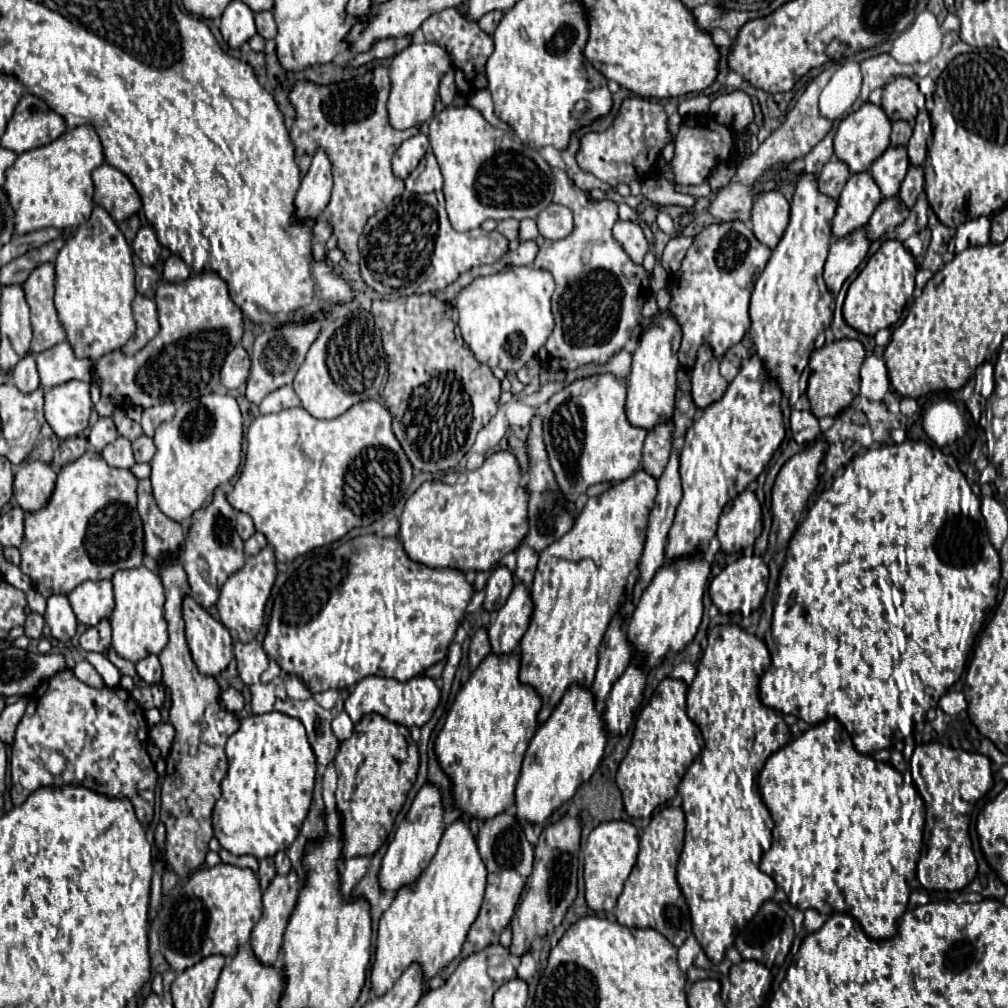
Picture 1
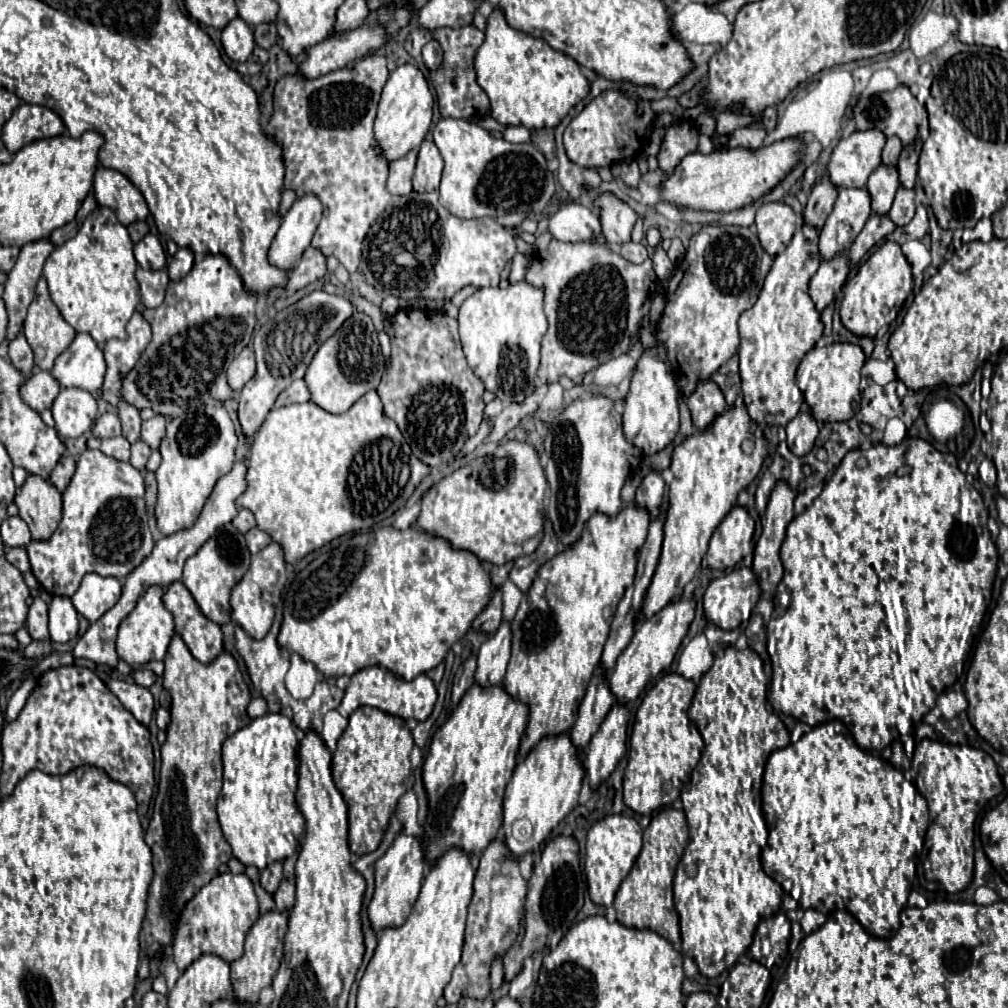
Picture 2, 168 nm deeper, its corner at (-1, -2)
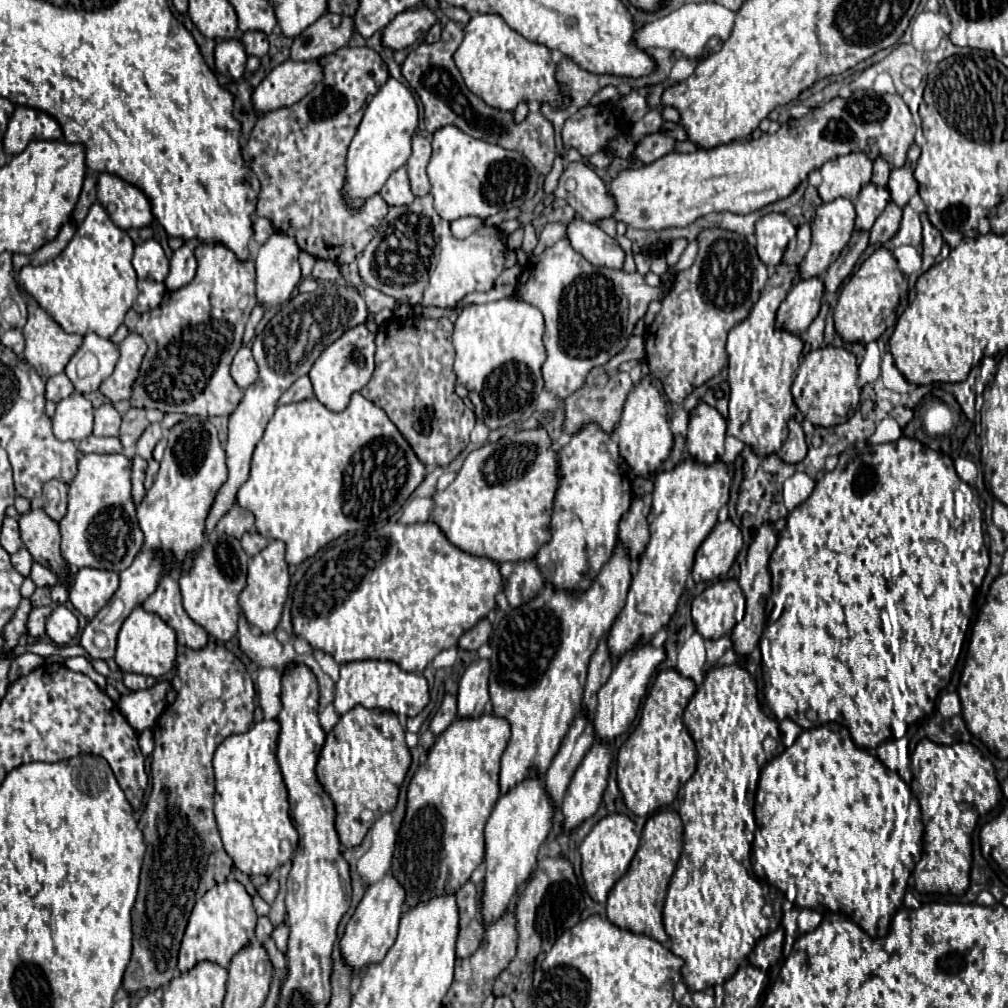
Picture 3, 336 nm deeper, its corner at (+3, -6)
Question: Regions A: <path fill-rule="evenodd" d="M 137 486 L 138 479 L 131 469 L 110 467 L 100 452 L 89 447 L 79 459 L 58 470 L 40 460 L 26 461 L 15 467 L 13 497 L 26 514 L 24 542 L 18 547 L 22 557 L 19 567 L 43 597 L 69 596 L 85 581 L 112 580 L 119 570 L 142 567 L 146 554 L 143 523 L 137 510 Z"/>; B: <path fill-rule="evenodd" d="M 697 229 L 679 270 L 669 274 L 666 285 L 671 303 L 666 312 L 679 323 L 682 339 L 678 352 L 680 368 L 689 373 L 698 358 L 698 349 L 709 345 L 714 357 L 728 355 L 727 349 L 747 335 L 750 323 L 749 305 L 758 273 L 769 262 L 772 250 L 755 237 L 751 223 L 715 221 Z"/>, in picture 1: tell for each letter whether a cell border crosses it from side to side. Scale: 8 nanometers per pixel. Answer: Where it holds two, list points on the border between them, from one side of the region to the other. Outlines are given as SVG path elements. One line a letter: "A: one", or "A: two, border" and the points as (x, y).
A: two, border (56, 470), (56, 479), (48, 502), (41, 508), (26, 514)
B: one

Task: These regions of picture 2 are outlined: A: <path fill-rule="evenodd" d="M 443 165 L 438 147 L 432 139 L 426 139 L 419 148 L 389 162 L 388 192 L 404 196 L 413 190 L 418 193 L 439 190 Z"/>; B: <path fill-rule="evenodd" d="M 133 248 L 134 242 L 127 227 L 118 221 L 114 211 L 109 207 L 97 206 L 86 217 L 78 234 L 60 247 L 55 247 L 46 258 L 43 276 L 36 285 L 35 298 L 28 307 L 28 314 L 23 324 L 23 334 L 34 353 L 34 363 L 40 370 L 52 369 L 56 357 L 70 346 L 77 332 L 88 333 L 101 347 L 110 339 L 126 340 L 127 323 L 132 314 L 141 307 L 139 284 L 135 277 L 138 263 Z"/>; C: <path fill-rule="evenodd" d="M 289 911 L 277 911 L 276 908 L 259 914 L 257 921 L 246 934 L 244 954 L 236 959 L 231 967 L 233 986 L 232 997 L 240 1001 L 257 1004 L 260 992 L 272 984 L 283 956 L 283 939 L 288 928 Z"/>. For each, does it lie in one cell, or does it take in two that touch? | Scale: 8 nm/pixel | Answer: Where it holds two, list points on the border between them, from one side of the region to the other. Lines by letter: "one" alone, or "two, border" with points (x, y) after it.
A: two, border (419, 148), (410, 182), (413, 189)
B: two, border (43, 275), (51, 300), (61, 316), (77, 331)
C: one

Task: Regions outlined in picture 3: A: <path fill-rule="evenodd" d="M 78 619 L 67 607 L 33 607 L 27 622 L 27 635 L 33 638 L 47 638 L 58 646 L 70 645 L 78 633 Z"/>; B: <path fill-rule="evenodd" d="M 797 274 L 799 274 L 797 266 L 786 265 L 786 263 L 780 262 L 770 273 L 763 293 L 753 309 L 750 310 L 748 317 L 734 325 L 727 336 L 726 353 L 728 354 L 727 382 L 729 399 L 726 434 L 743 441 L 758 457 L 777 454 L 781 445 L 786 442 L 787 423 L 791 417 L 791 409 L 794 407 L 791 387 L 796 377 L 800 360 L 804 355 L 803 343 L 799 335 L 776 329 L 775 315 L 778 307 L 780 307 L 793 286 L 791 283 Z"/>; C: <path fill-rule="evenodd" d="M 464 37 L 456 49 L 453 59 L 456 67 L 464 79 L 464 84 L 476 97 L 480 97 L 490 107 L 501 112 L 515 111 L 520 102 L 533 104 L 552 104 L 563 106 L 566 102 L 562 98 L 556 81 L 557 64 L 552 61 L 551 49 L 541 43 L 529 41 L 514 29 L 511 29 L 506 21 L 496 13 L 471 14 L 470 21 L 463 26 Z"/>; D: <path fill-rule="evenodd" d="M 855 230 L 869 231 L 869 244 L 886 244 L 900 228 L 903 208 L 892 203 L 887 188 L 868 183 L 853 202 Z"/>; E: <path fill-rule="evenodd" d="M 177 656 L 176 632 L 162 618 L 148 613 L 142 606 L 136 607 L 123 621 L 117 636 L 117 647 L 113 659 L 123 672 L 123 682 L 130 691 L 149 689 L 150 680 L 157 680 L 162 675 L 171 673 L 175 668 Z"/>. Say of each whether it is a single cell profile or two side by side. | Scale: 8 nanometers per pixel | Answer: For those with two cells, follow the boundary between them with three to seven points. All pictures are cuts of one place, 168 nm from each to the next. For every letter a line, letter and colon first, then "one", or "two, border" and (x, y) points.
A: two, border (53, 607), (44, 626), (46, 637)
B: one
C: one
D: two, border (891, 200), (875, 218), (869, 230)
E: two, border (124, 674), (126, 672), (135, 672), (146, 675), (150, 679)

